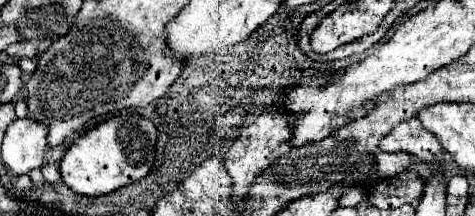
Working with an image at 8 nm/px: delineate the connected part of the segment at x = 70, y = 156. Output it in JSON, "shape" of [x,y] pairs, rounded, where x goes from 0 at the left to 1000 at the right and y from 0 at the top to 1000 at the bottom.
{"shape":[[[297,532],[238,542],[171,625],[133,718],[124,792],[133,847],[179,912],[213,912],[305,819],[326,755],[326,579]]]}

